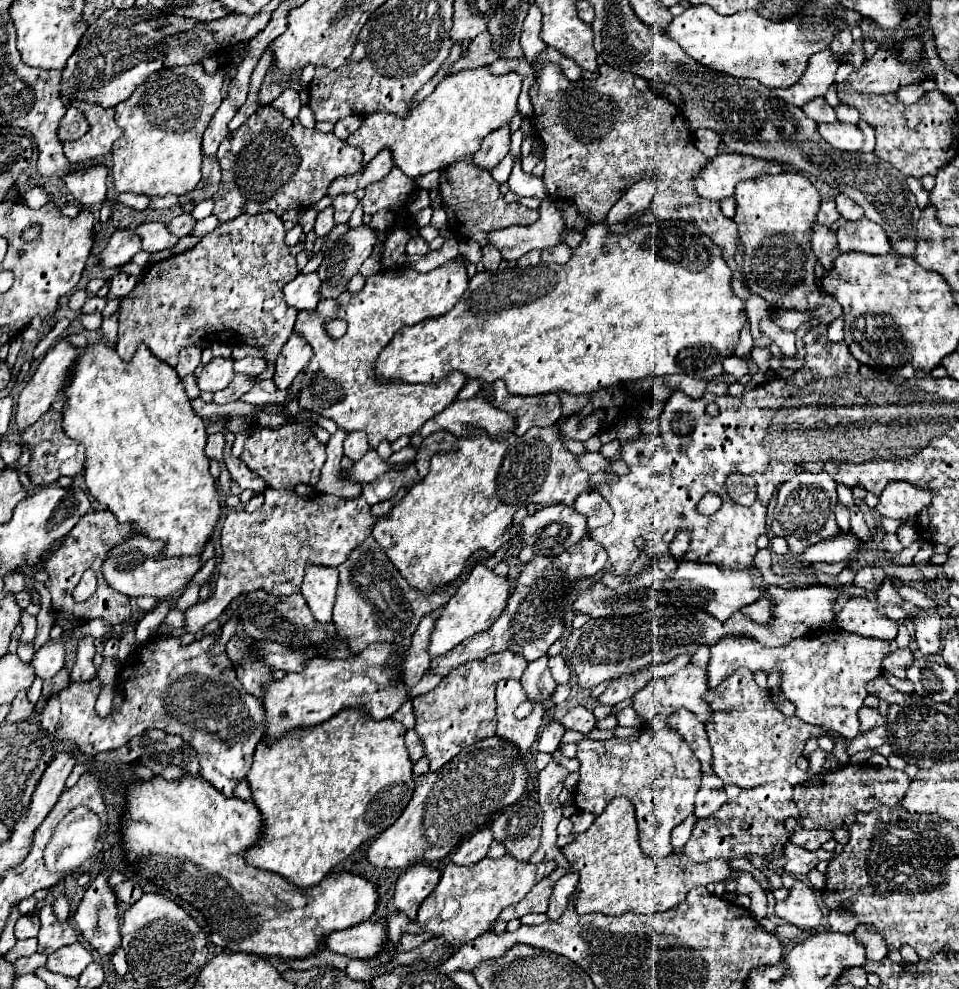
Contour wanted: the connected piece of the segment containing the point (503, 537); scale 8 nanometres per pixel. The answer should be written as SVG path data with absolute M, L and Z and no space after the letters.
M553 425L553 427L531 427L531 429L525 433L525 441L523 441L521 437L517 437L517 435L507 437L507 441L503 441L503 439L491 441L491 437L483 437L483 433L479 433L479 437L467 437L467 439L459 441L459 451L455 451L455 453L445 453L445 455L441 455L441 453L435 455L435 457L431 459L431 467L429 467L427 477L421 479L419 483L415 483L415 485L411 487L411 491L409 491L397 505L393 505L393 509L391 509L385 517L379 517L379 519L375 521L375 525L373 525L373 529L371 529L371 535L373 535L375 541L385 549L389 561L401 571L403 579L409 581L409 585L411 585L413 589L417 589L417 591L429 595L429 593L433 593L437 587L443 587L443 585L449 585L451 581L455 581L455 577L459 577L459 575L463 573L465 561L467 561L475 551L485 549L489 555L493 555L503 543L507 543L507 541L509 541L509 527L511 527L513 515L515 515L515 511L517 511L519 507L529 505L529 503L535 503L535 505L539 505L539 507L563 503L563 505L569 505L569 507L571 507L571 505L575 503L575 499L577 499L583 491L587 491L587 489L591 489L591 485L589 485L589 473L583 471L583 469L579 469L579 465L577 465L577 461L575 461L575 455L573 455L571 451L567 451L565 445L561 443L559 431L557 431L555 425Z

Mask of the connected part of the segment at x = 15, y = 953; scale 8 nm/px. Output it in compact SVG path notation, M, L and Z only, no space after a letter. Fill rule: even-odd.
M23 939L23 941L17 941L15 947L3 955L3 959L13 963L15 959L25 957L25 955L33 955L35 951L37 951L37 939Z

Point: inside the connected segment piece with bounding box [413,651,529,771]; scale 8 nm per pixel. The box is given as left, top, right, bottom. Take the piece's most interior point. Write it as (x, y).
(460, 711)

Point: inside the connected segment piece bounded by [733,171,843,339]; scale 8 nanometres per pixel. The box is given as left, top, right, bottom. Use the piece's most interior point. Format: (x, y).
(774, 214)

